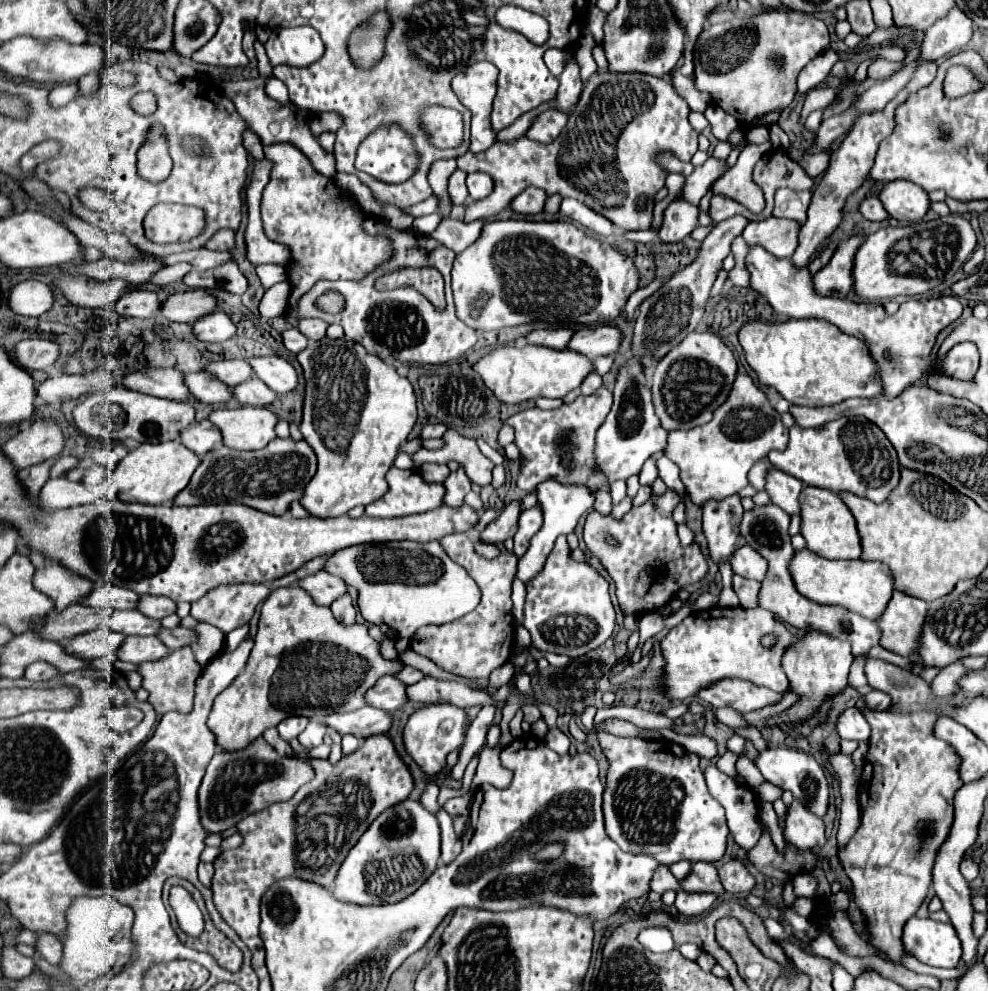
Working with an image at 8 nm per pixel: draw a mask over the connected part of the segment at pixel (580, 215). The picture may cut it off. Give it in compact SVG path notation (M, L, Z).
M564 199L560 205L560 213L564 217L572 219L574 223L590 229L592 233L598 233L598 235L612 235L614 233L614 223L610 219L602 217L600 213L594 213L590 207L586 207L578 199Z

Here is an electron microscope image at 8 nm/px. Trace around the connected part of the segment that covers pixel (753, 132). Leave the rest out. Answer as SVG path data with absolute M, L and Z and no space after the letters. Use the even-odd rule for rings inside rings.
M759 126L748 131L748 141L750 143L764 143L770 139L769 129L766 126Z

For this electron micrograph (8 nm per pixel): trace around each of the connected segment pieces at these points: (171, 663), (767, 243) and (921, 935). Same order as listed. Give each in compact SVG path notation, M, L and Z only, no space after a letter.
M182 647L176 651L170 651L166 657L158 661L148 661L140 663L136 669L142 677L142 687L150 693L148 703L154 707L158 715L178 711L178 713L190 713L194 705L194 681L198 673L202 671L200 663L194 659L190 647Z
M768 217L764 221L752 221L744 227L742 237L748 247L760 245L774 257L792 257L798 247L800 225L794 221Z
M912 917L904 929L904 947L920 963L952 969L962 957L960 939L950 923Z

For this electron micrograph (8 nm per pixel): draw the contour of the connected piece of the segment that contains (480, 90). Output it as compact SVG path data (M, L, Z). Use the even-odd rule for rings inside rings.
M488 61L474 63L464 73L456 75L452 89L460 103L472 111L472 137L470 151L486 151L496 141L496 131L490 125L492 99L496 95L498 69Z

